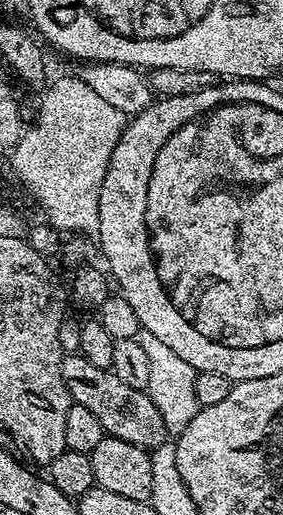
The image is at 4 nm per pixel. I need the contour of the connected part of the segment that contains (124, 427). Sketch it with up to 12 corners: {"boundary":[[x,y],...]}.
{"boundary":[[81,354],[61,377],[110,438],[154,449],[168,442],[146,391]]}

